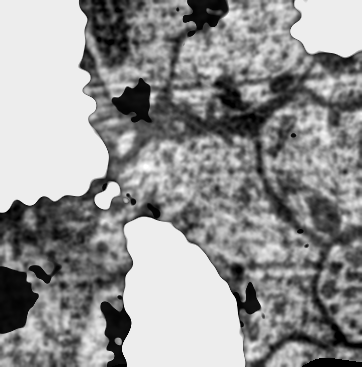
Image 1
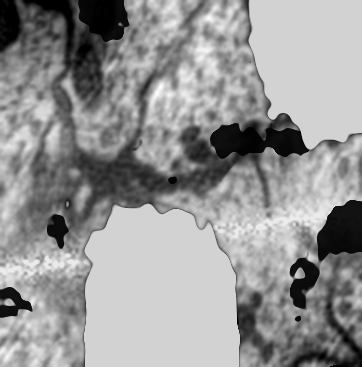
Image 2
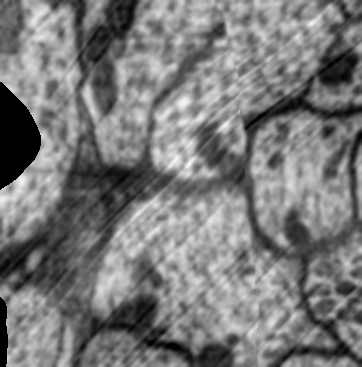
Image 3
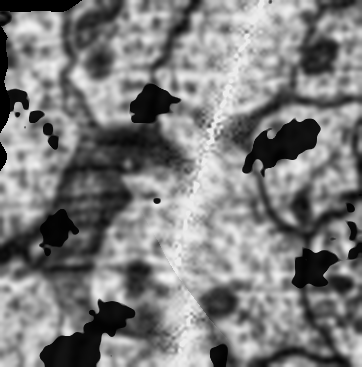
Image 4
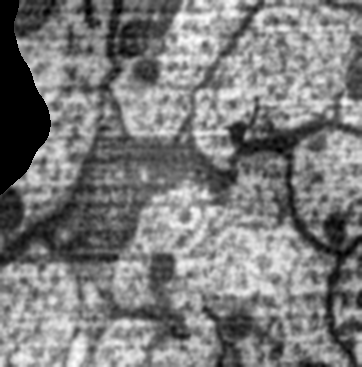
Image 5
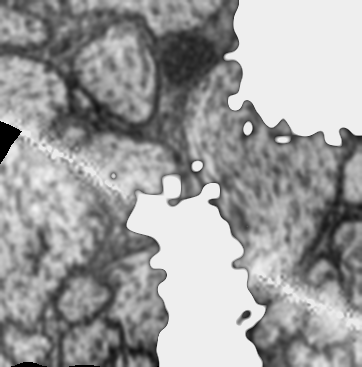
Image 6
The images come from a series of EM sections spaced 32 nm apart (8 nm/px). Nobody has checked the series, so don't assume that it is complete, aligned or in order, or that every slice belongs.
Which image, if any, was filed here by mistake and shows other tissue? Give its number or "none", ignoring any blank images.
6

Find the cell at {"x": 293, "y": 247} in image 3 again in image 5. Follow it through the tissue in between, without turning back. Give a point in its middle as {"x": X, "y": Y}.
{"x": 341, "y": 183}

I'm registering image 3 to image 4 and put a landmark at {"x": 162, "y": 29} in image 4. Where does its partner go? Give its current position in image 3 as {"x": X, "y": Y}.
{"x": 175, "y": 53}

